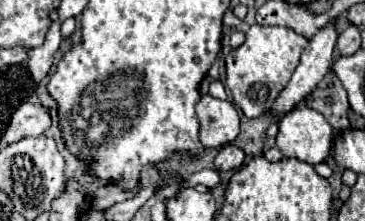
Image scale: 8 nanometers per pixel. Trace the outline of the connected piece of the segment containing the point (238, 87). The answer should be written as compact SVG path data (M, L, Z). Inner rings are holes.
M254 24L246 32L246 42L226 56L226 84L232 90L234 104L238 104L248 118L256 118L270 110L272 102L284 90L294 68L298 66L306 44L308 40L290 28Z

